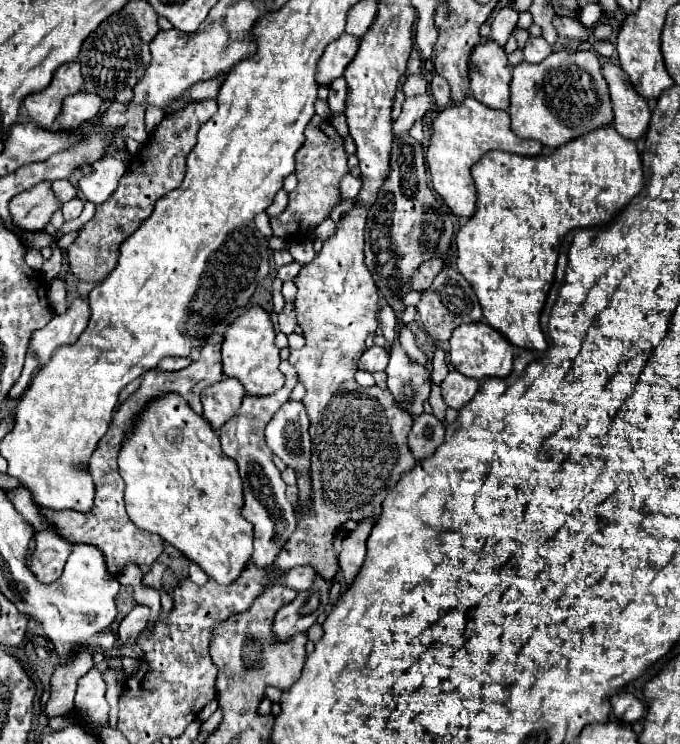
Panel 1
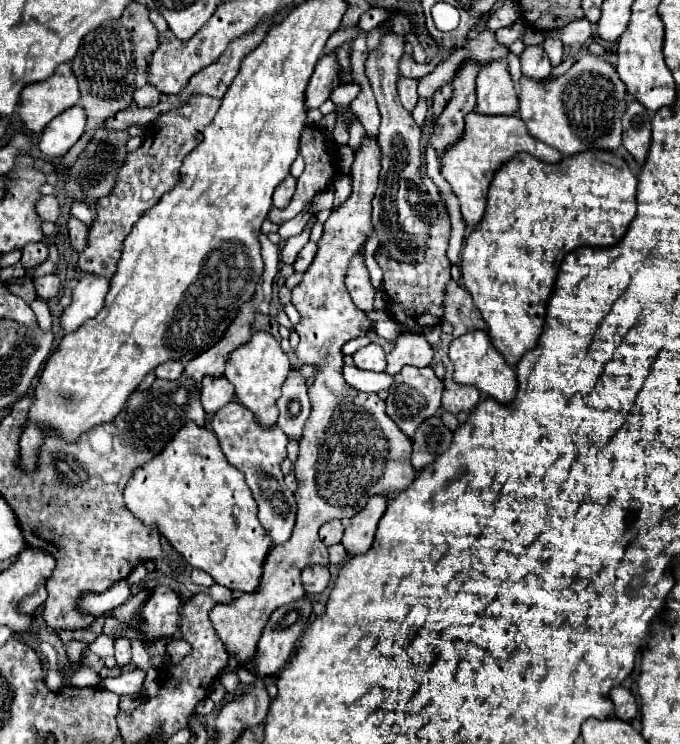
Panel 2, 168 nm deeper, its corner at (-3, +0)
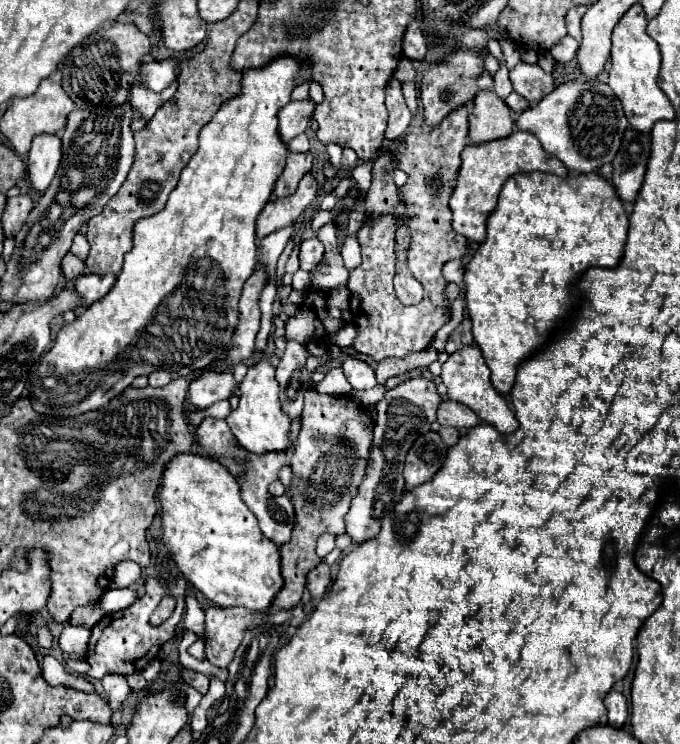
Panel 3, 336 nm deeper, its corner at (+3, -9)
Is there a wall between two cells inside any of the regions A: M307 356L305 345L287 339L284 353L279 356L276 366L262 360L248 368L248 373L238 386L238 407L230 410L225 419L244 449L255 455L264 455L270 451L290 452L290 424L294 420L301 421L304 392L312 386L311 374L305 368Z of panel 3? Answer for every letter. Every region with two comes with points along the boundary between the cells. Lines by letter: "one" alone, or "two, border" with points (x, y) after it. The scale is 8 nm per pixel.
A: two, border (276, 366), (274, 368), (274, 377), (278, 384), (278, 401), (280, 408), (291, 420)

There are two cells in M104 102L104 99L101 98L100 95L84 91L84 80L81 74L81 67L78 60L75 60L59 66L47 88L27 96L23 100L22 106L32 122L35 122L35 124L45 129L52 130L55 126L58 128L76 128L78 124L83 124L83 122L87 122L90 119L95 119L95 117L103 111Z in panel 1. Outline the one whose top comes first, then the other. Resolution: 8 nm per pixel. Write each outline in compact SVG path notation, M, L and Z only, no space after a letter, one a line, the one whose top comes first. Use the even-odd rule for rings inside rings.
M78 60L64 63L56 69L51 83L43 91L27 96L23 109L32 122L45 129L54 129L65 98L84 90L84 80Z
M84 90L67 96L63 101L56 126L58 128L76 128L78 124L95 119L103 111L104 102L100 95Z

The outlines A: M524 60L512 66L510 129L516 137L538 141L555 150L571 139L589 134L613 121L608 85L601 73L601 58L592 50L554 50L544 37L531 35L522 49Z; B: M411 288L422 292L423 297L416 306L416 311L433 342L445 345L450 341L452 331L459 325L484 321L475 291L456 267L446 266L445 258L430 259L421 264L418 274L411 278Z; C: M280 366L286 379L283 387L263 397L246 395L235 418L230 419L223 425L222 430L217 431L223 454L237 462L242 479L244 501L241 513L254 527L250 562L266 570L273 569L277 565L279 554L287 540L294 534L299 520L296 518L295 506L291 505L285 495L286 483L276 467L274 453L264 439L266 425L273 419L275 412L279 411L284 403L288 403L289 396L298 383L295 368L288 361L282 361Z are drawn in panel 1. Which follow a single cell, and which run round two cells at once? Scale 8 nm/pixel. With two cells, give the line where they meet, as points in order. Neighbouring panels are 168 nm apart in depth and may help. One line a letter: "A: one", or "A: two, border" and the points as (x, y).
A: two, border (554, 50), (539, 62), (534, 63), (524, 60)
B: two, border (445, 265), (434, 277), (430, 285), (422, 292)
C: one

